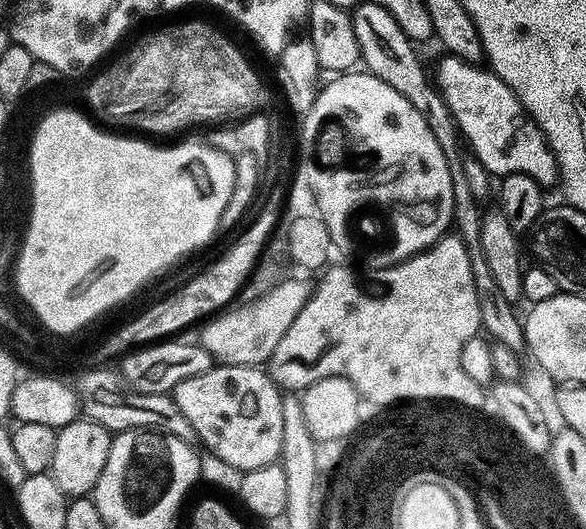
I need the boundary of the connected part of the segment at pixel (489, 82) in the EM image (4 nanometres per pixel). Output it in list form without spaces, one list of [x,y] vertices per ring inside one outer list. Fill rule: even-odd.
[[[448,54],[446,58],[439,63],[437,86],[444,101],[449,105],[462,142],[469,148],[470,154],[475,155],[488,174],[498,177],[500,180],[508,179],[510,175],[524,175],[533,177],[533,181],[537,181],[544,189],[550,189],[555,182],[558,184],[561,179],[559,163],[555,160],[551,144],[547,142],[542,129],[536,125],[535,118],[525,109],[525,105],[519,100],[517,93],[513,89],[509,89],[509,85],[505,85],[505,81],[501,81],[501,77],[497,77],[490,69],[466,63],[457,55]]]

